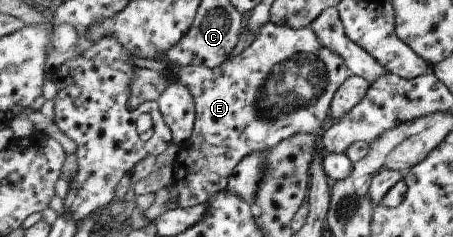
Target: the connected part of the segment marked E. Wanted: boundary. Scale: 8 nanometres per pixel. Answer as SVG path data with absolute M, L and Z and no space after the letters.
M270 21L263 26L258 39L247 47L242 53L226 60L218 68L210 69L208 66L190 66L181 69L175 78L175 81L182 83L188 87L191 96L196 101L196 121L194 133L190 136L187 142L180 145L178 157L172 165L175 173L175 186L178 188L178 208L183 207L188 209L198 204L208 203L212 197L216 197L216 193L224 193L229 186L229 178L232 172L235 171L235 167L244 159L244 157L250 156L256 151L268 151L268 149L275 148L281 141L292 137L298 133L312 133L317 134L320 127L324 125L324 119L328 115L328 107L332 96L335 95L336 89L351 76L348 67L344 65L342 57L336 55L332 49L324 47L318 39L318 35L314 33L314 29L311 26L294 29L288 27L288 25L276 25L276 23Z

